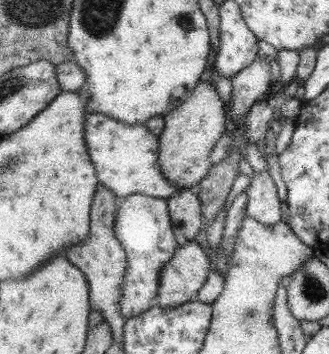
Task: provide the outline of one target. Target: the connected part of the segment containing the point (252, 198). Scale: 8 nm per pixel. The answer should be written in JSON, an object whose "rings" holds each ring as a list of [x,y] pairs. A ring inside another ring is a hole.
{"rings":[[[269,171],[255,173],[245,193],[247,195],[246,215],[265,226],[279,224],[282,221],[277,187],[271,180]]]}

